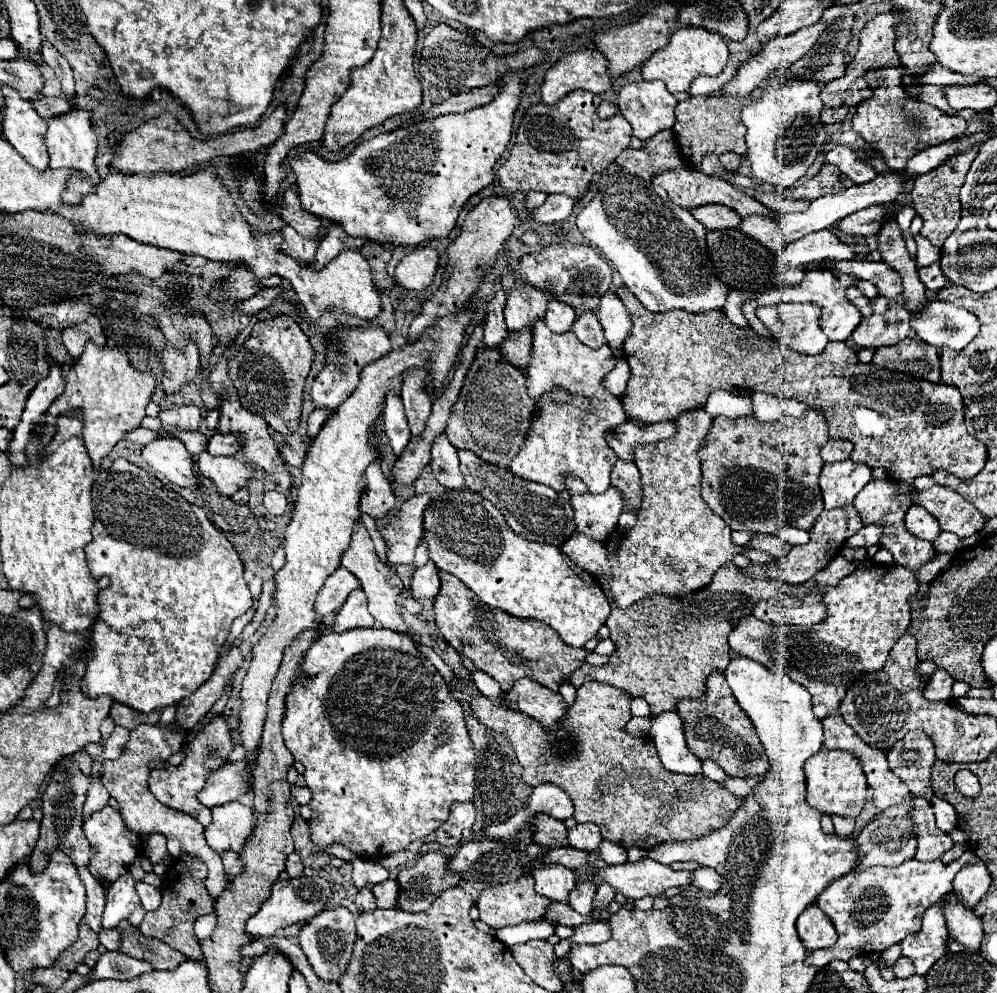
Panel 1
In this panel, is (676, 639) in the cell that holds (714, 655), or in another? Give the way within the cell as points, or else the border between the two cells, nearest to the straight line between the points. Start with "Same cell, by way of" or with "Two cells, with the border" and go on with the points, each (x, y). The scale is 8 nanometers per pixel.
Same cell, by way of (697, 643)

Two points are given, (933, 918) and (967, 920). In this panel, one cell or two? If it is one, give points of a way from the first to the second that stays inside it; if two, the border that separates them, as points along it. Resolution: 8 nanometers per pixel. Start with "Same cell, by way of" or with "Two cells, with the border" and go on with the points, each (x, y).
Two cells, with the border (948, 898), (947, 904), (944, 906), (943, 913), (945, 916), (945, 923), (949, 932), (949, 939)

